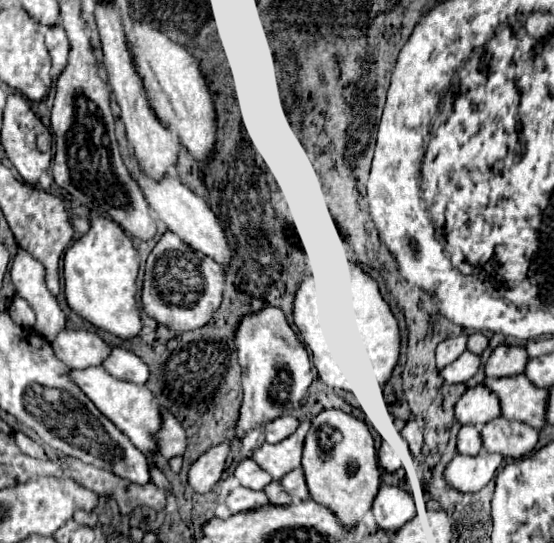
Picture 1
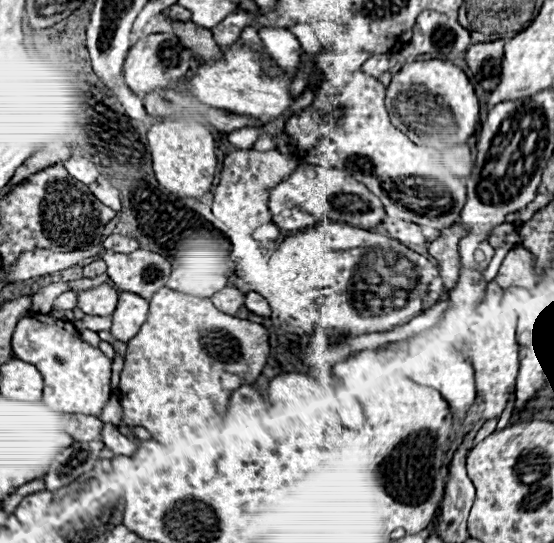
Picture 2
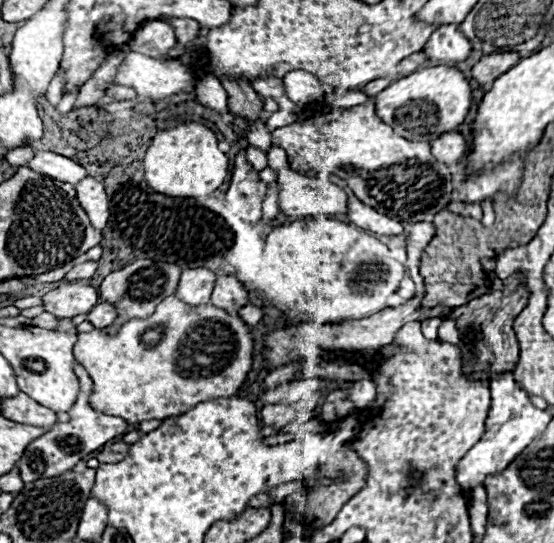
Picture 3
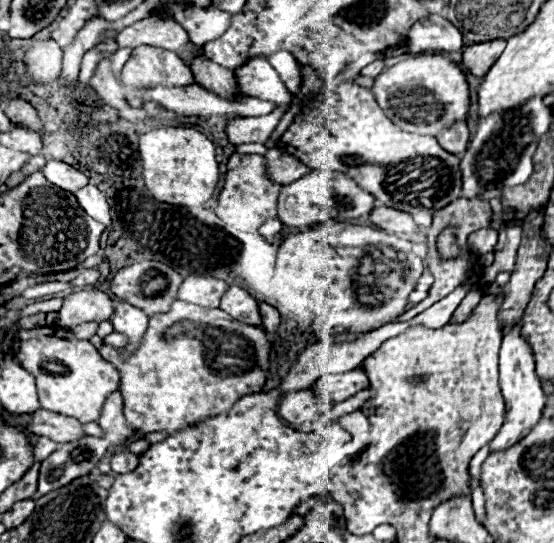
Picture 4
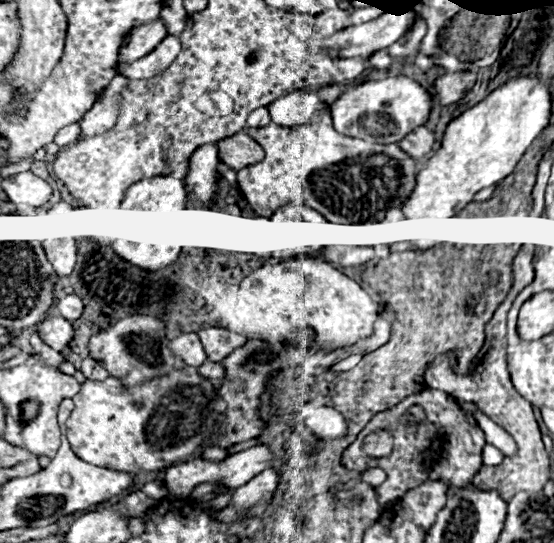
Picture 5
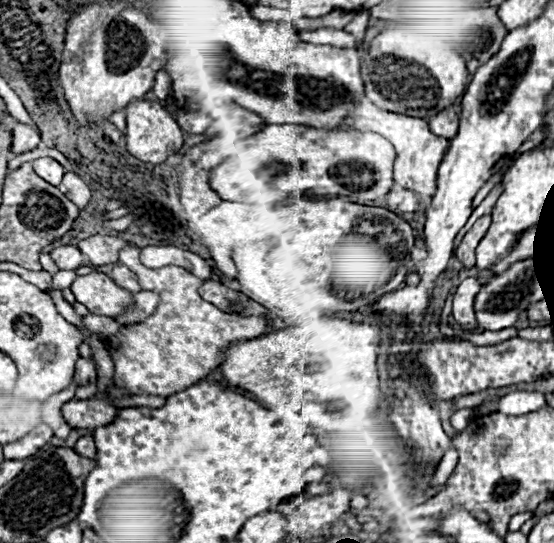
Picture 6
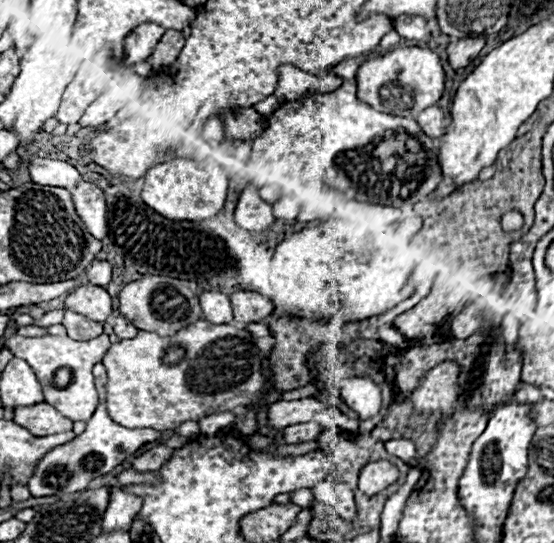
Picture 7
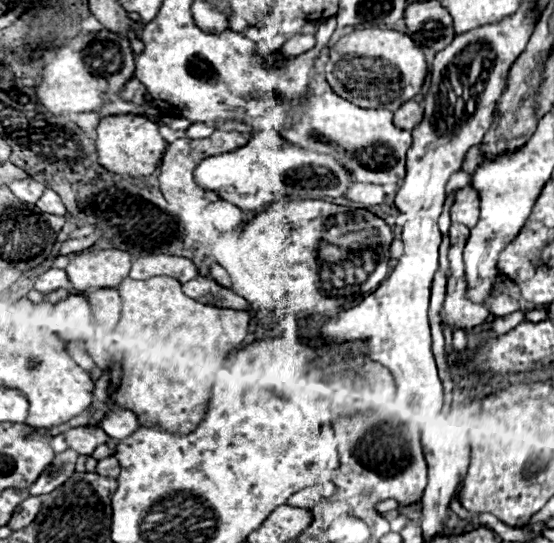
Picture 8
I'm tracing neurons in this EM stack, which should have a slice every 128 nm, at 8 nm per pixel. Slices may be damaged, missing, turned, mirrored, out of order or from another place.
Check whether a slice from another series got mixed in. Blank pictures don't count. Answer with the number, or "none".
1

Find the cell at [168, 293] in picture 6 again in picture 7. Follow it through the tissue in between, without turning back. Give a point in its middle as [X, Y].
[154, 383]

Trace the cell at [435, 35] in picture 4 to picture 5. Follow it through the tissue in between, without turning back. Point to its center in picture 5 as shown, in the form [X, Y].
[405, 49]

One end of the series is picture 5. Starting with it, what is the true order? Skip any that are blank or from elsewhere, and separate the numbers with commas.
5, 7, 3, 4, 2, 8, 6

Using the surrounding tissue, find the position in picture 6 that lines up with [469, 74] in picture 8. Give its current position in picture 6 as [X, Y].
[504, 87]

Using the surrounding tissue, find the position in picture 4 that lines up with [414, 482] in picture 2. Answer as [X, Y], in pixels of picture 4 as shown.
[410, 482]

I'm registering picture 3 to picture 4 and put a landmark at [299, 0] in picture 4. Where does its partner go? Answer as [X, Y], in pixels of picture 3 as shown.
[318, 13]

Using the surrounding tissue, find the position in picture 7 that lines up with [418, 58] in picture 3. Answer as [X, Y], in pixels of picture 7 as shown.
[394, 38]

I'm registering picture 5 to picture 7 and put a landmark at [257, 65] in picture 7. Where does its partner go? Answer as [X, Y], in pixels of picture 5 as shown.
[248, 79]

